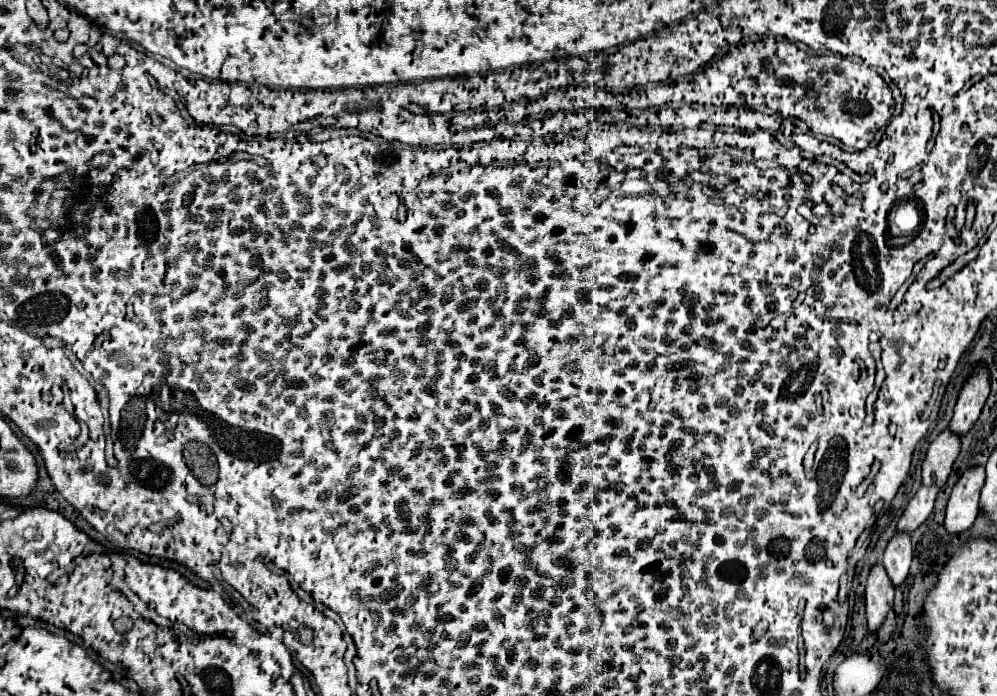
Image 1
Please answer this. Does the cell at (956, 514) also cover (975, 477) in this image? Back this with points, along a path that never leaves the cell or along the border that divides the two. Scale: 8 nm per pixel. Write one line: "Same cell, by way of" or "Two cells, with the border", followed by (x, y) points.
Same cell, by way of (963, 496)

